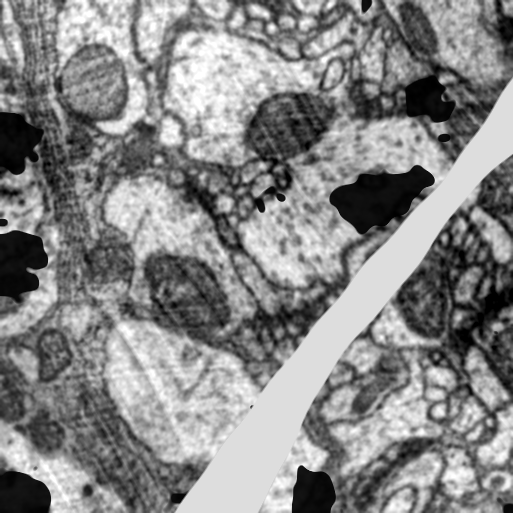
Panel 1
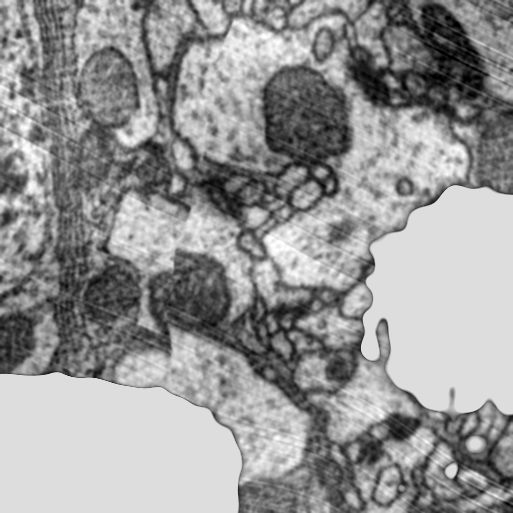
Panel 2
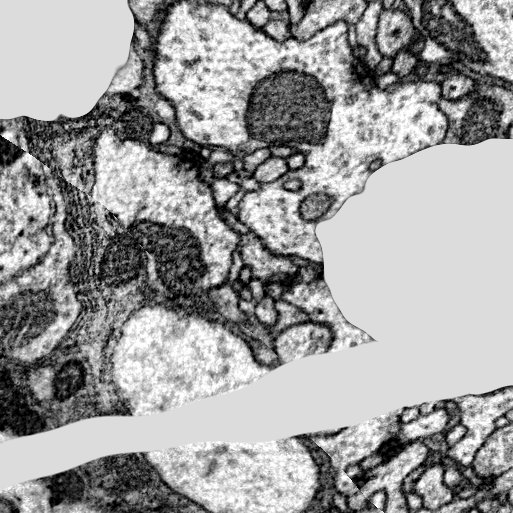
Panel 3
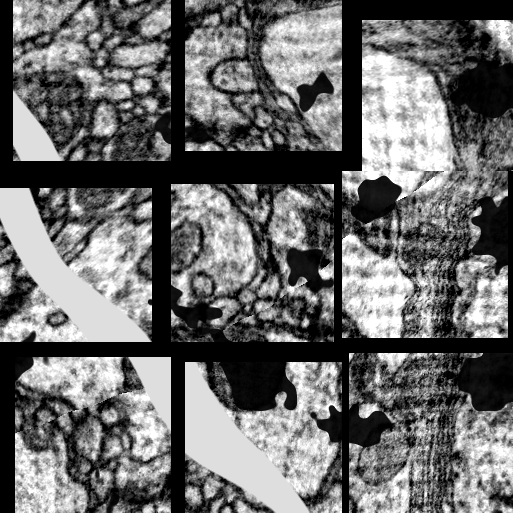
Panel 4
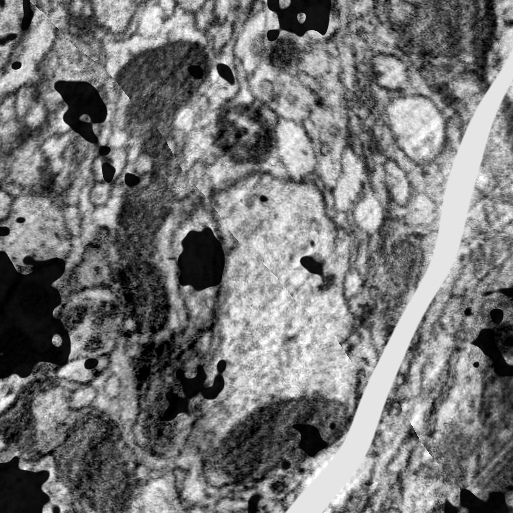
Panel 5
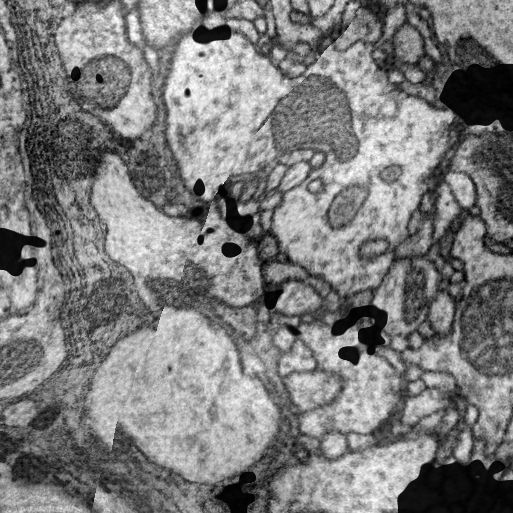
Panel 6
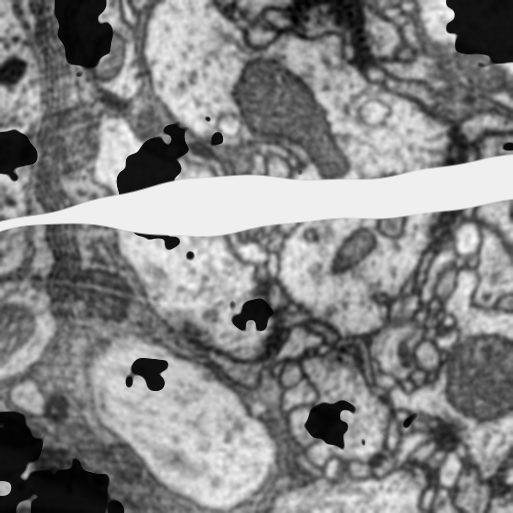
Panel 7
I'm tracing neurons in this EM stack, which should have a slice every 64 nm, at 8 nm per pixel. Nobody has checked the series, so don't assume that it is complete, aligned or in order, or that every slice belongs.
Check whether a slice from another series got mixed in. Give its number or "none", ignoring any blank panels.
5

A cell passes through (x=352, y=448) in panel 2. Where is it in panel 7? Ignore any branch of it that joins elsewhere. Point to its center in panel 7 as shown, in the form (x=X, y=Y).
(x=331, y=471)

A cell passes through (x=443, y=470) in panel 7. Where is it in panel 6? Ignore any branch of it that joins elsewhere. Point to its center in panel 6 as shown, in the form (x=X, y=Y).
(x=462, y=451)

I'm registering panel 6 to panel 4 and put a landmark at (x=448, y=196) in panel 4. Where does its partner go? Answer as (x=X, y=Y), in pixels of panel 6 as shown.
(x=97, y=357)

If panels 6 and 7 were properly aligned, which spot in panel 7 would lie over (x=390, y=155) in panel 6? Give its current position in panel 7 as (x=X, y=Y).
(x=386, y=165)

